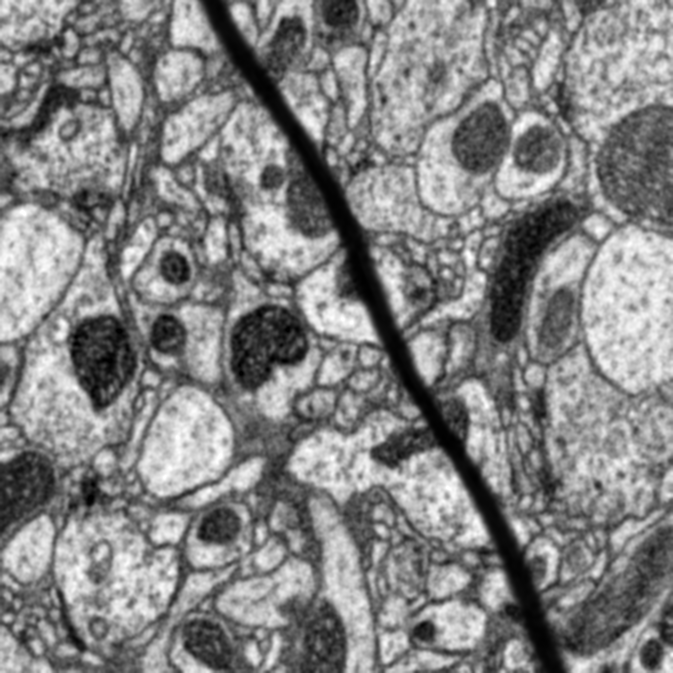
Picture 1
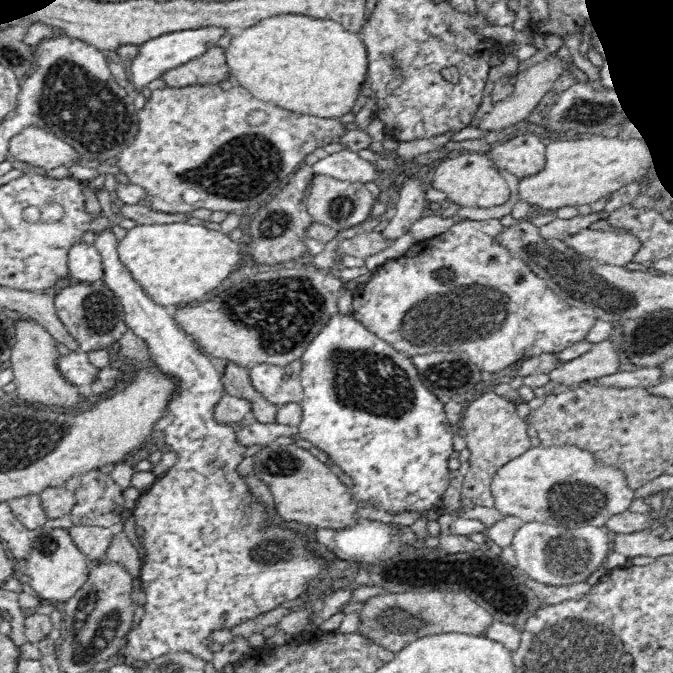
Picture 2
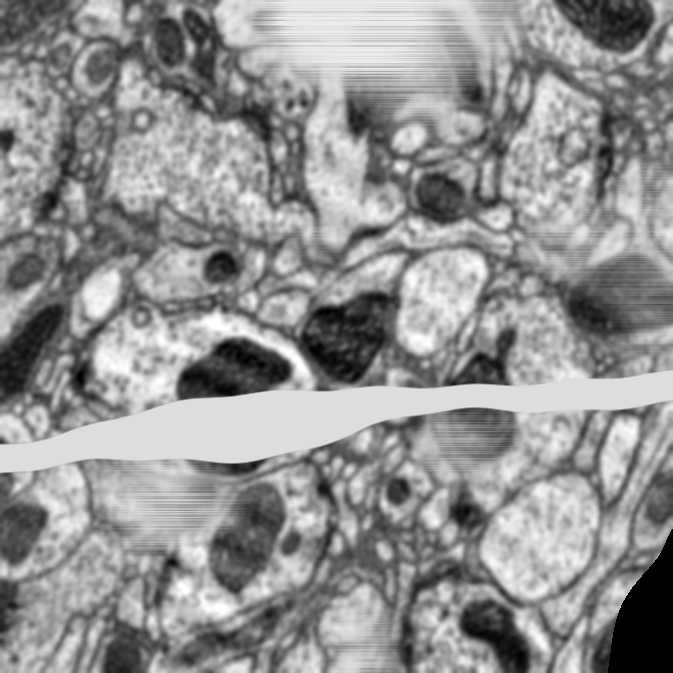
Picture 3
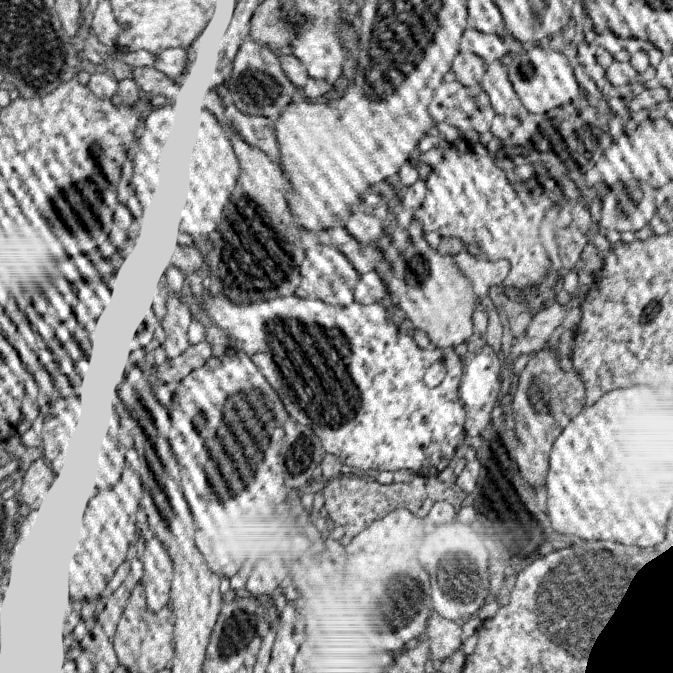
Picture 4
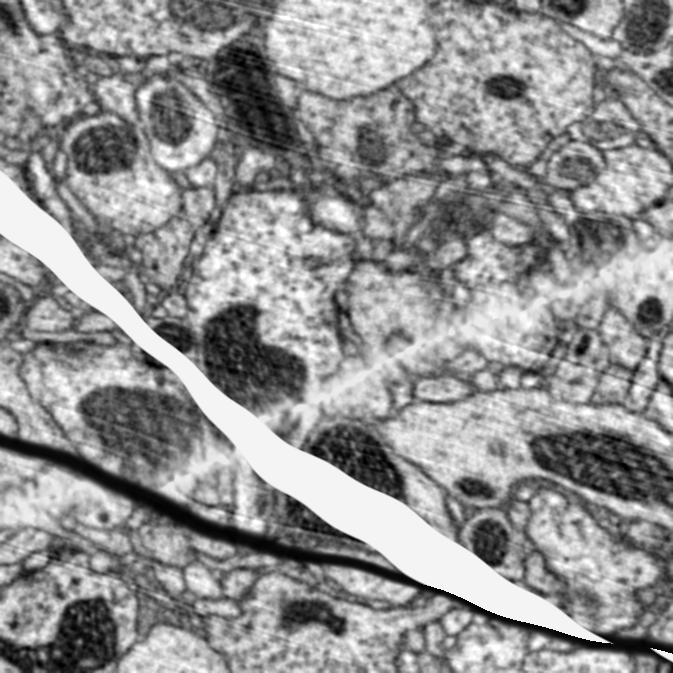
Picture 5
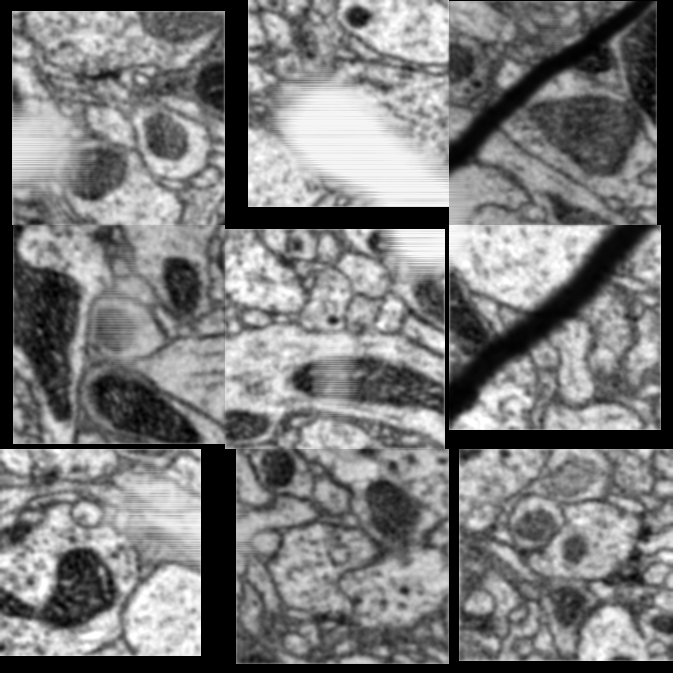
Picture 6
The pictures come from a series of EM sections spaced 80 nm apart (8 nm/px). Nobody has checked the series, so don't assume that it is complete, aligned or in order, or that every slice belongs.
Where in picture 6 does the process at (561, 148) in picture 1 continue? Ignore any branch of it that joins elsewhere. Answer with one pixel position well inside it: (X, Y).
(173, 147)

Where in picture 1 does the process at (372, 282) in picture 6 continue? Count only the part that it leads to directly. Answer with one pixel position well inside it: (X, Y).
(444, 582)

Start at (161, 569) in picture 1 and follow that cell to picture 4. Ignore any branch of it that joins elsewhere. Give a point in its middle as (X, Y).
(156, 14)

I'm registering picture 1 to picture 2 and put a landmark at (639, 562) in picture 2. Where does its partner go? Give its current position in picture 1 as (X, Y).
(559, 81)

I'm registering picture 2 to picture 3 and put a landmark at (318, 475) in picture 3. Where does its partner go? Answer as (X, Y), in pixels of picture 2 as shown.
(361, 288)

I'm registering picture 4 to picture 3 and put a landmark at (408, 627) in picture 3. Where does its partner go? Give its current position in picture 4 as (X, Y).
(20, 417)

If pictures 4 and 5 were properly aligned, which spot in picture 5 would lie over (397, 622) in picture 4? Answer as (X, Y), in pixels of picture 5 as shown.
(98, 137)

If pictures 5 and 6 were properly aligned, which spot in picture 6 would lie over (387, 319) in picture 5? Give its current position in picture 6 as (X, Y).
(155, 240)

